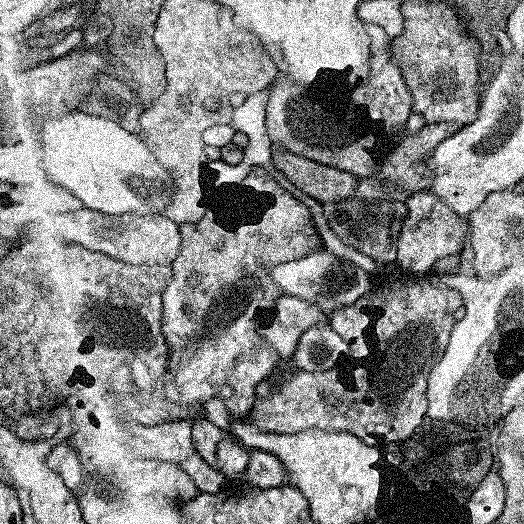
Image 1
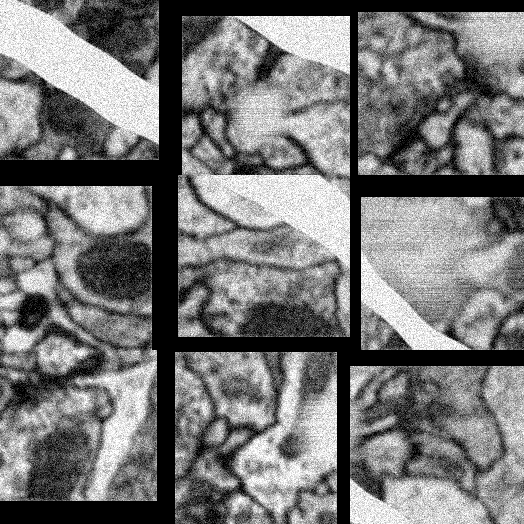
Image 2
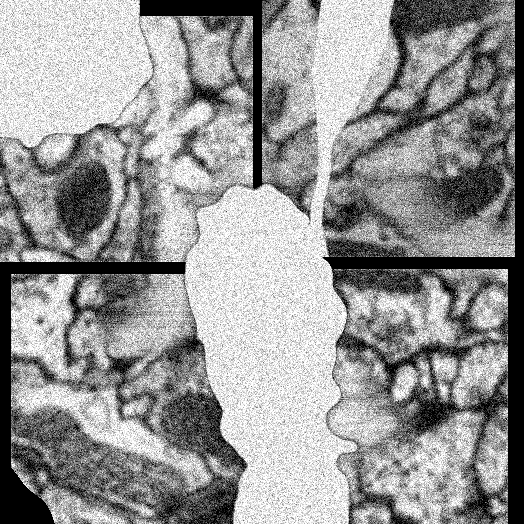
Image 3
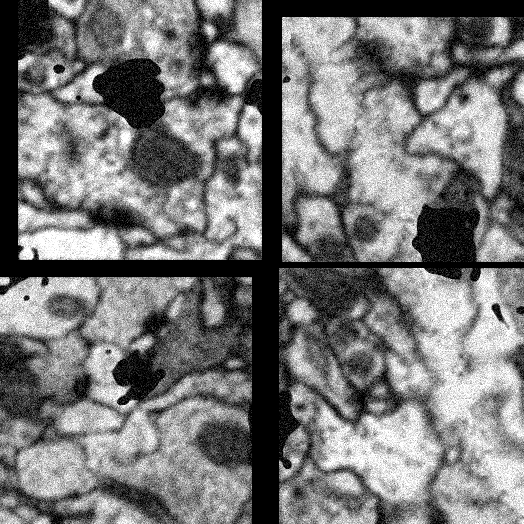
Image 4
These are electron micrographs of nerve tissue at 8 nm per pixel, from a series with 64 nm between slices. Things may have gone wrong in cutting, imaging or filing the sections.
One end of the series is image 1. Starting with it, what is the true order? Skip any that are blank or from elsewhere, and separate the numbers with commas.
1, 2, 3, 4

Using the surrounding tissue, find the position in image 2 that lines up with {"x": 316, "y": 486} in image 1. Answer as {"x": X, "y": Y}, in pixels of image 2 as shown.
{"x": 329, "y": 162}

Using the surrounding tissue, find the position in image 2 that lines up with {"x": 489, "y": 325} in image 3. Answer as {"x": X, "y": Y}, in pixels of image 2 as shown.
{"x": 496, "y": 129}

